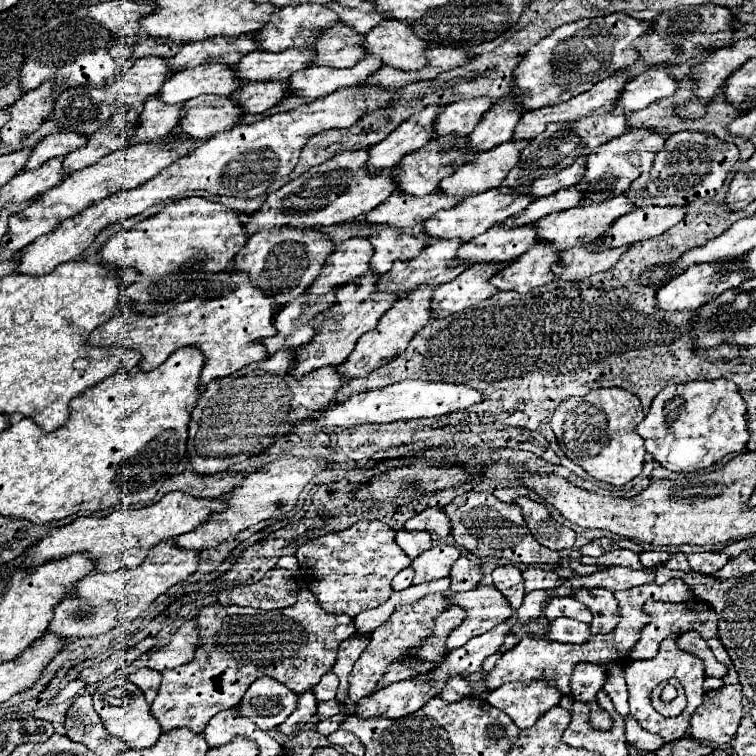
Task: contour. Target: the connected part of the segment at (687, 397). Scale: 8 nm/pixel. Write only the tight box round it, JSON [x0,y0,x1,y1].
[636,382,748,472]

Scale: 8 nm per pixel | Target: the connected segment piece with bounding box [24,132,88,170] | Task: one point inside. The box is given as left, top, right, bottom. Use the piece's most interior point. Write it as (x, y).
(63, 143)

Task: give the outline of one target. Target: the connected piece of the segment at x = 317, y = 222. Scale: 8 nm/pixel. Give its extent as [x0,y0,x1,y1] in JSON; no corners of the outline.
[246,148,396,236]

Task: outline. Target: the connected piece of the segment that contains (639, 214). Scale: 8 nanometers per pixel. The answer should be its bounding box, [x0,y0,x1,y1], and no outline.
[602,206,686,248]

